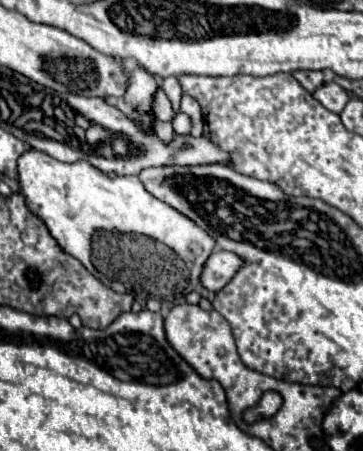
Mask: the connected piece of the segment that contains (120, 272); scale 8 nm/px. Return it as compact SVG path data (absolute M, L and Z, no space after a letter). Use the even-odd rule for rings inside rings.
M28 149L18 159L18 193L24 195L28 209L48 227L48 233L58 245L72 257L76 257L96 279L118 291L118 281L126 291L138 291L146 297L184 303L184 297L198 289L202 265L214 249L214 239L194 225L188 217L182 217L176 209L170 209L164 201L146 193L138 177L108 177L88 161L62 163L44 151Z

